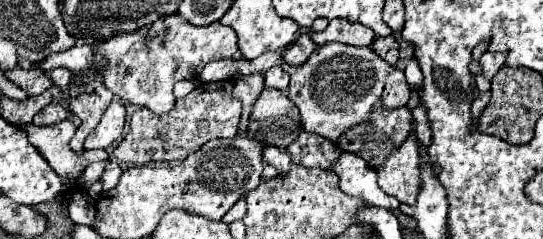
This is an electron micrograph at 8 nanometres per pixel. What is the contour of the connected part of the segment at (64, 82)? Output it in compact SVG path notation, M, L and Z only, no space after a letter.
M56 67L56 69L50 71L50 79L52 79L52 83L54 83L62 93L66 93L66 91L70 89L72 73L70 73L68 69L64 69L64 67Z

